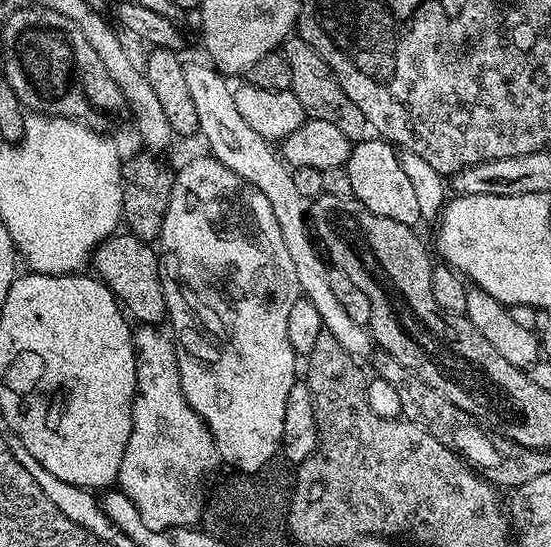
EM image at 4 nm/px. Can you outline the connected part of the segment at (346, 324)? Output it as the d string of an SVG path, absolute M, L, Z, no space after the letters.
M186 63L185 77L187 91L191 93L195 111L199 114L199 136L209 143L208 151L213 159L223 162L227 170L233 170L235 174L239 174L239 178L255 186L255 190L259 190L263 198L267 198L267 202L271 204L275 222L279 222L279 231L283 234L283 242L287 246L287 255L291 257L291 262L295 266L295 278L300 295L309 300L311 306L315 306L315 310L319 310L322 329L330 332L335 342L339 342L339 346L343 346L343 350L347 350L347 354L351 354L353 360L368 361L375 352L372 335L366 325L347 318L347 310L343 310L339 298L335 298L335 294L331 291L331 284L327 282L329 268L307 223L306 197L301 196L299 190L295 190L293 173L289 165L279 158L270 141L259 138L259 134L255 134L255 130L247 126L246 120L239 115L239 109L235 107L230 81L212 64Z

